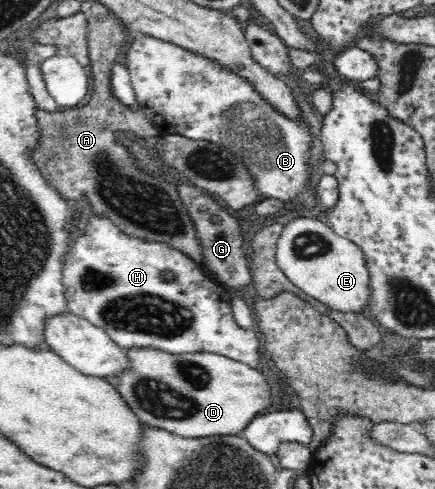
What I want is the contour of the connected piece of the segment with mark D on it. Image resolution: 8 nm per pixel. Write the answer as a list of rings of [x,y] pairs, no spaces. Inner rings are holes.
[[[145,346],[145,348],[125,348],[125,355],[129,359],[129,368],[117,374],[115,389],[142,424],[165,429],[179,437],[204,438],[241,434],[249,422],[261,415],[261,412],[271,404],[271,388],[261,371],[220,354],[213,352],[171,354]]]

